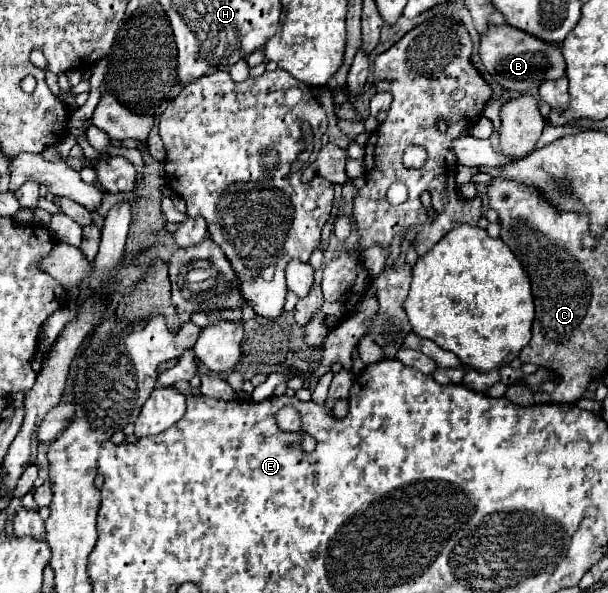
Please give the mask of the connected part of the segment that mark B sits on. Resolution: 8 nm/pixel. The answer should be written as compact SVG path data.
M490 24L486 34L480 38L478 56L482 58L486 72L506 90L514 94L530 92L534 94L544 80L554 80L564 76L566 64L560 54L558 46L550 46L546 42L538 42L536 38L530 38L530 34L524 34L522 30L516 30L508 24L494 26Z

